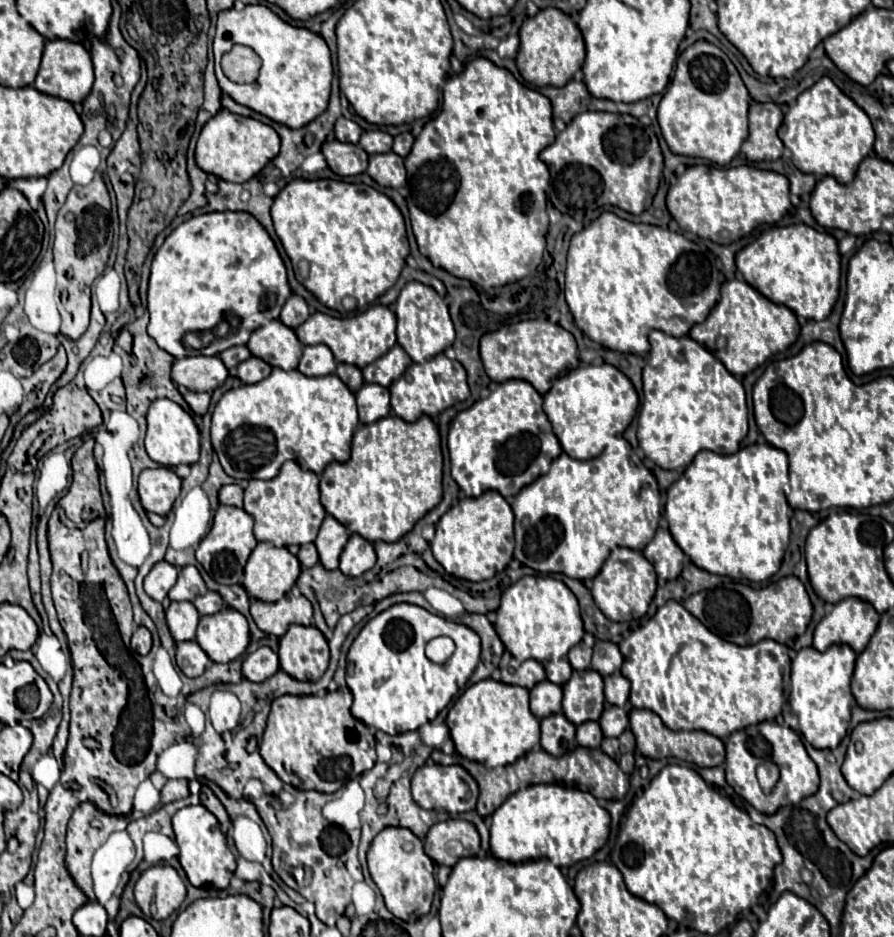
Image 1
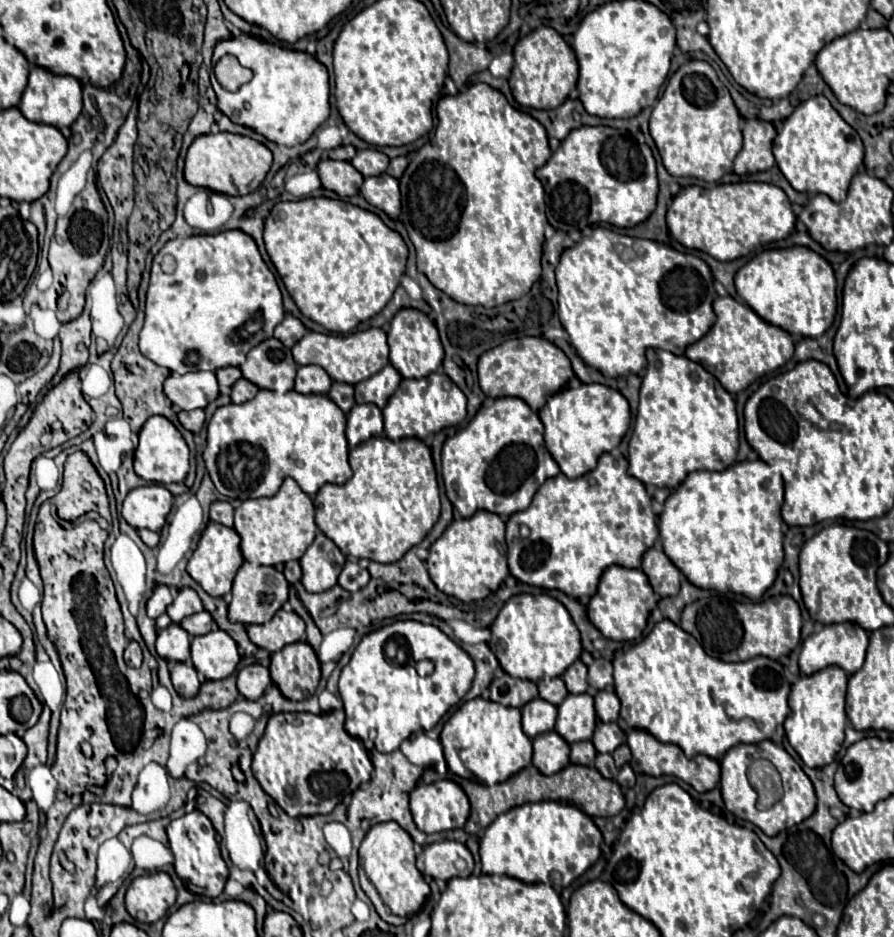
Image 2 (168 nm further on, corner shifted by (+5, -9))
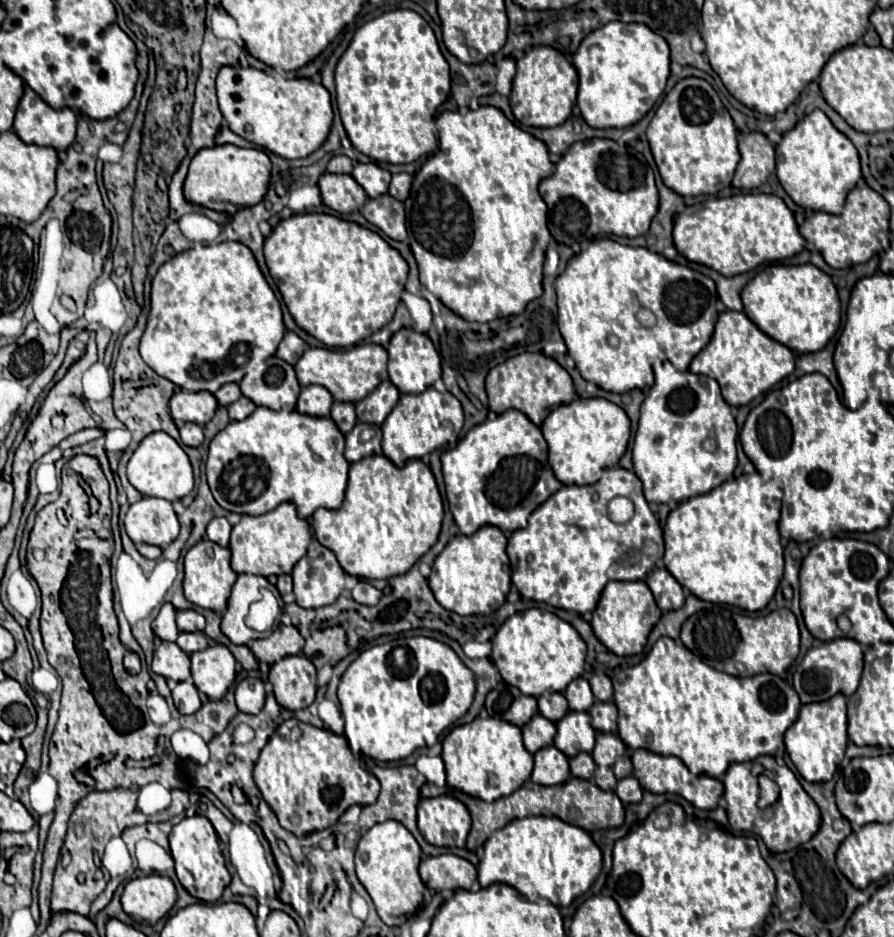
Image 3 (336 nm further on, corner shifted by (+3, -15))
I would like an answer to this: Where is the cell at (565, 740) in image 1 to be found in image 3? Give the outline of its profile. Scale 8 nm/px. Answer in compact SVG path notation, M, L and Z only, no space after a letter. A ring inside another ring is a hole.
M545 746L537 750L533 756L535 756L535 768L533 768L531 780L535 780L535 784L551 786L571 778L569 758L555 746Z

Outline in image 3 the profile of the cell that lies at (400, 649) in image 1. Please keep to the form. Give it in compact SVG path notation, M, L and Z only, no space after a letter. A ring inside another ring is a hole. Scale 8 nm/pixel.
M427 636L397 638L363 650L339 682L349 748L379 762L403 760L417 748L433 746L439 734L469 710L473 696L473 672L451 646Z

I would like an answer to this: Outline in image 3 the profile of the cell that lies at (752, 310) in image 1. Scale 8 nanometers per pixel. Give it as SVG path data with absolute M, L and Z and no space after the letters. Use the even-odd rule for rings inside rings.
M725 310L719 314L713 338L709 340L707 348L703 348L703 352L699 352L691 360L689 366L689 370L695 374L705 374L715 378L721 386L723 398L731 406L743 406L751 402L753 398L775 386L779 380L789 376L793 368L795 368L795 356L787 346L761 332L743 312L733 312L733 310Z

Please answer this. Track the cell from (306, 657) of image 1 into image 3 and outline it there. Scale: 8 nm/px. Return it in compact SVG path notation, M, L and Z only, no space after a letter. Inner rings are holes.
M285 656L269 672L277 702L287 710L301 710L313 704L317 692L317 670L307 656Z

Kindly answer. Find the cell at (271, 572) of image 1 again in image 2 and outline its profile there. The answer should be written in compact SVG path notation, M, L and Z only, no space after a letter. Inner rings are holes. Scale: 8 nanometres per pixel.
M245 562L239 568L239 572L237 572L235 580L233 580L233 590L231 590L233 600L231 600L229 612L227 612L229 620L239 622L239 624L267 624L273 618L273 614L285 604L287 592L289 592L289 584L285 580L285 576L281 572L277 572L273 566L253 566L253 564ZM259 592L275 594L275 600L271 602L271 606L259 604L259 600L257 600Z

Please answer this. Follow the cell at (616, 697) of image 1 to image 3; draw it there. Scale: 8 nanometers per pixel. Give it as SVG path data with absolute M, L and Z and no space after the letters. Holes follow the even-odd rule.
M595 702L591 708L591 722L597 732L617 732L617 708L613 702Z

